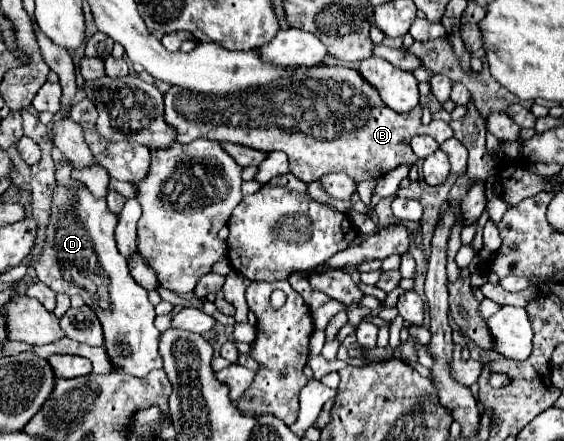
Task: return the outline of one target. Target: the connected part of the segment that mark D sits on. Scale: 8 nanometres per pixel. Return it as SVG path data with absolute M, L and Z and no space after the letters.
M57 186L45 248L35 264L35 272L55 292L79 294L99 316L105 328L105 348L113 364L117 364L117 370L141 378L149 374L149 368L163 368L157 350L159 330L153 324L155 310L147 290L131 276L127 260L115 246L115 226L117 216L109 212L105 198L93 198L87 188L67 190Z

